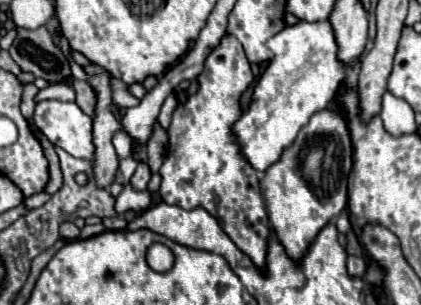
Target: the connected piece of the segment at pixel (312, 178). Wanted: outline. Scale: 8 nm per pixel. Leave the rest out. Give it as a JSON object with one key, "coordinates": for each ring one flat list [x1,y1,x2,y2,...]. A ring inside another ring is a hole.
{"coordinates":[[336,108,322,110,300,130,296,142,284,150,280,162,266,170,264,200,276,238,290,258,300,258,314,236,348,204,348,174,352,170,352,142,344,116]]}

